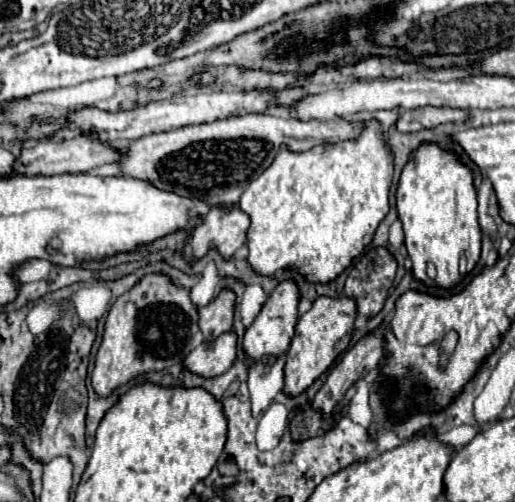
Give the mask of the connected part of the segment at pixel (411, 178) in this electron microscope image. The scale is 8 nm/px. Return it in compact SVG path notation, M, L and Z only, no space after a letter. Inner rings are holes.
M433 143L421 145L411 163L405 165L397 187L397 215L405 231L405 247L413 263L413 277L427 287L453 289L459 279L459 263L465 259L471 273L479 261L481 229L477 223L477 191L469 167L461 165L457 157ZM433 263L437 279L427 279L427 265Z

